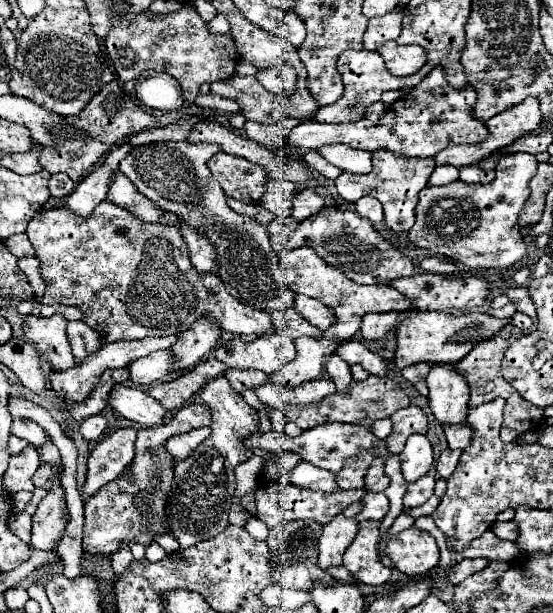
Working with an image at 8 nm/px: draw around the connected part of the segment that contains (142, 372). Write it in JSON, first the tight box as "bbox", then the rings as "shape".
{"bbox":[129,351,173,385],"shape":[[[153,351],[147,357],[141,357],[133,363],[129,363],[129,381],[135,385],[151,385],[165,375],[171,373],[173,367],[173,355],[167,351]]]}

